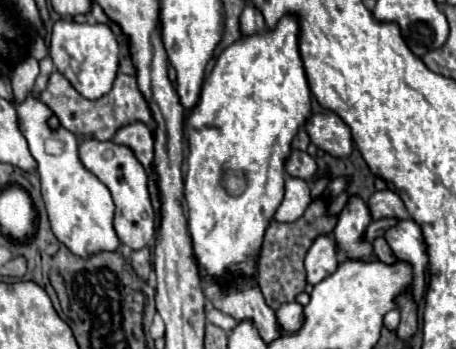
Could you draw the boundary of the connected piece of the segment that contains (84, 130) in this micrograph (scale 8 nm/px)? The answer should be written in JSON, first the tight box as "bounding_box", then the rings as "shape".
{"bounding_box":[37,70,155,142],"shape":[[[57,70],[51,74],[49,84],[43,92],[37,94],[37,98],[47,104],[57,118],[61,118],[61,126],[67,128],[69,132],[73,132],[77,138],[95,138],[101,142],[107,142],[115,136],[115,132],[123,126],[129,126],[133,122],[143,122],[147,126],[155,126],[153,122],[153,114],[149,110],[149,104],[145,100],[145,96],[141,94],[141,90],[137,88],[137,78],[135,76],[127,76],[123,72],[117,74],[115,84],[111,88],[109,94],[101,96],[99,100],[87,100],[83,98],[71,84],[67,78],[63,78]]]}

